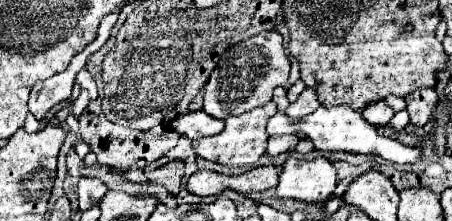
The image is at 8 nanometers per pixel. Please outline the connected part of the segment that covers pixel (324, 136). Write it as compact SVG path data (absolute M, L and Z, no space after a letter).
M320 105L314 113L306 115L304 119L290 119L284 113L276 113L268 121L268 133L278 135L278 133L304 133L314 141L314 147L320 151L348 151L348 153L366 153L366 155L380 155L390 163L416 163L420 159L420 147L406 147L400 141L382 137L376 133L376 129L362 119L360 113L354 109L348 109L348 105L340 107L324 107Z

